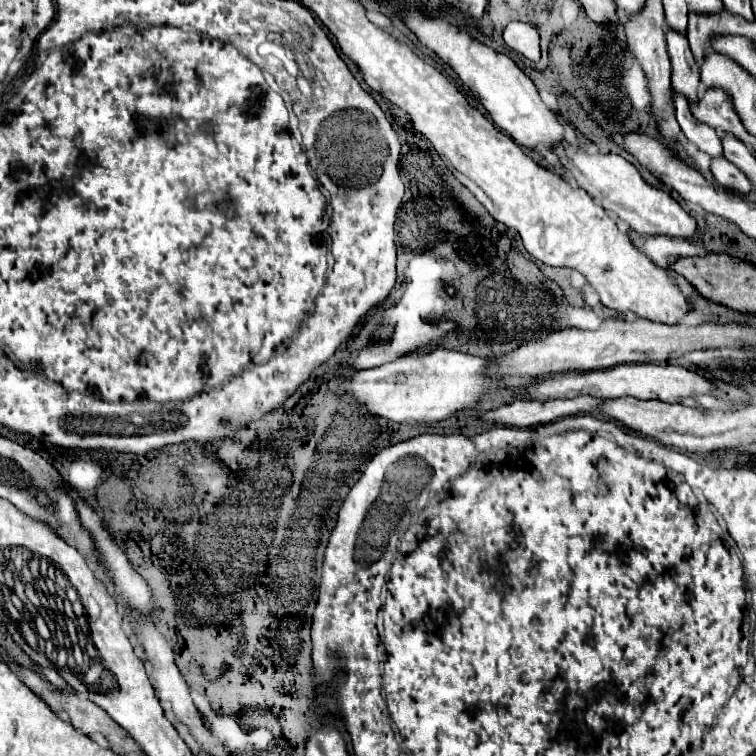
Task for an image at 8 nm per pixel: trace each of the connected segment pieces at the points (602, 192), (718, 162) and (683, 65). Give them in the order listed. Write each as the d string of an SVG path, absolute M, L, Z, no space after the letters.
M560 144L554 148L564 168L576 178L604 210L618 220L626 222L632 230L644 236L670 236L670 238L692 238L696 234L696 220L664 190L644 182L640 172L618 154L588 154L572 144Z
M724 158L712 160L712 174L714 174L716 182L722 188L728 188L730 192L740 192L742 196L746 196L752 190L750 180L736 166L732 166L732 162L728 162Z
M668 30L666 42L668 42L670 60L672 60L672 88L676 94L682 94L688 102L696 104L698 102L696 88L700 84L700 74L694 66L692 52L688 48L688 38Z

